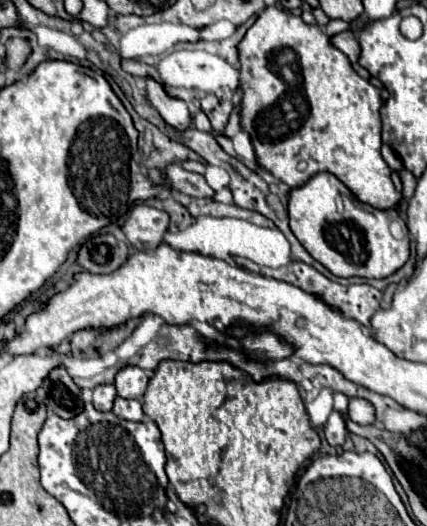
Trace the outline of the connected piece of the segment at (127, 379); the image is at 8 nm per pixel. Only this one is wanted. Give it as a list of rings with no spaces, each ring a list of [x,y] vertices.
[[[127,365],[115,377],[117,395],[125,397],[125,399],[141,399],[145,393],[147,381],[149,381],[149,377],[145,375],[143,369],[139,369],[135,365]]]

